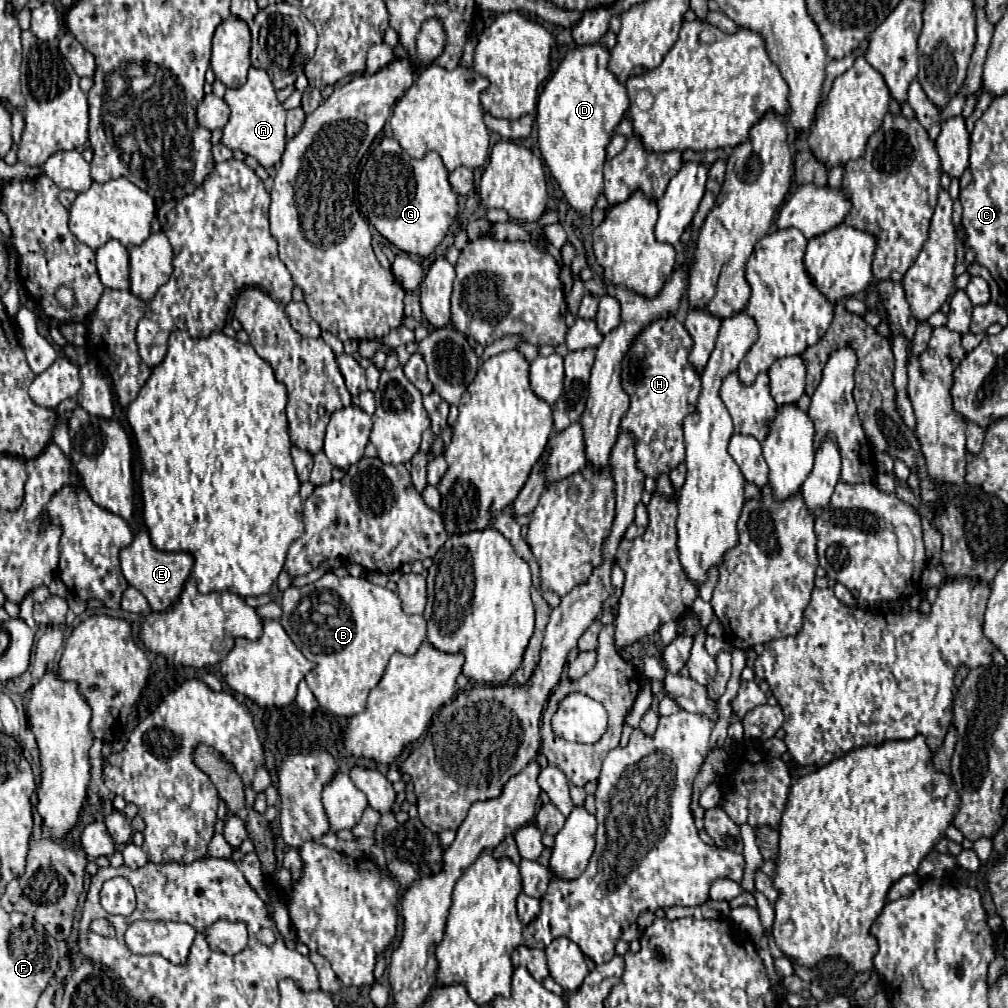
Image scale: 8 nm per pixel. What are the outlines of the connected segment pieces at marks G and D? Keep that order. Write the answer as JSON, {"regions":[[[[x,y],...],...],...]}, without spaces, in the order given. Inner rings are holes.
{"regions":[[[[382,138],[362,166],[358,202],[370,224],[390,244],[406,254],[424,258],[442,242],[458,212],[458,200],[448,184],[448,170],[440,156],[436,152],[426,152],[424,158],[410,158],[394,138]]],[[[584,44],[572,48],[544,82],[538,96],[538,144],[546,166],[560,184],[568,204],[590,214],[602,192],[602,168],[606,146],[614,126],[630,106],[624,84],[608,68],[610,52],[602,44]]]]}

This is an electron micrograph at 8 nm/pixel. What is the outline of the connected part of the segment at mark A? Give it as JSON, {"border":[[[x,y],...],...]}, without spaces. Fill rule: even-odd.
{"border":[[[250,68],[246,84],[240,88],[228,88],[224,100],[230,106],[230,120],[222,130],[222,144],[230,150],[242,150],[248,156],[254,156],[264,168],[274,168],[280,162],[286,146],[286,110],[276,98],[276,90],[272,86],[270,76],[262,68]]]}

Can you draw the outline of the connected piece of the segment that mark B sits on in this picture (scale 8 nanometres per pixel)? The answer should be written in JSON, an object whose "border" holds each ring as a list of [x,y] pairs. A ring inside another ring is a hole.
{"border":[[[332,572],[302,588],[286,588],[280,622],[302,654],[316,658],[316,668],[304,680],[318,704],[336,716],[360,714],[366,708],[368,692],[380,682],[390,656],[394,652],[414,654],[426,638],[426,620],[406,614],[396,592],[366,578],[338,578]],[[322,602],[332,604],[336,614],[324,616],[316,612],[314,606]]]}

